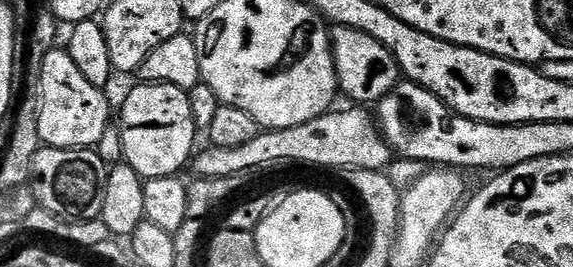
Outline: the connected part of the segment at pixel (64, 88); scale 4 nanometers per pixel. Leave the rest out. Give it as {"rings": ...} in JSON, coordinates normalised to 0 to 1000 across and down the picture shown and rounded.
{"rings":[[[113,184],[87,191],[72,243],[65,311],[72,360],[70,539],[129,566],[171,554],[180,502],[197,461],[194,386],[175,330],[155,318],[155,300],[141,277],[141,258],[134,258],[124,202]]]}

